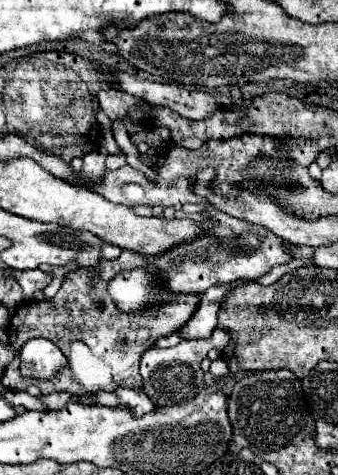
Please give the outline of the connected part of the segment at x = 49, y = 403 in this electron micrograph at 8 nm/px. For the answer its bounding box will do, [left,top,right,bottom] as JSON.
[38,392,80,410]

